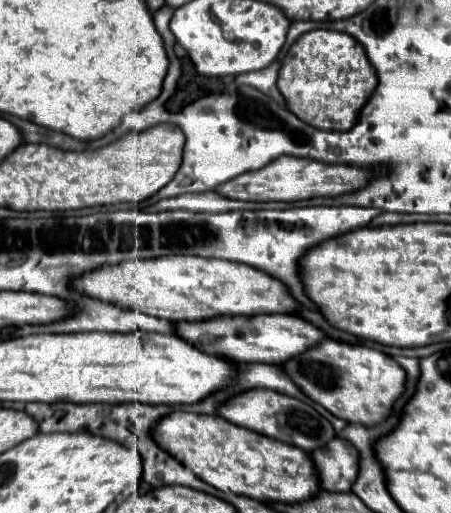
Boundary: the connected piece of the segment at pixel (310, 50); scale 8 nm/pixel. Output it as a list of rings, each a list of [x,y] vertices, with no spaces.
[[[332,29],[304,33],[282,59],[278,73],[278,89],[288,109],[306,125],[326,131],[346,131],[352,127],[376,85],[378,77],[364,47],[354,37]]]

